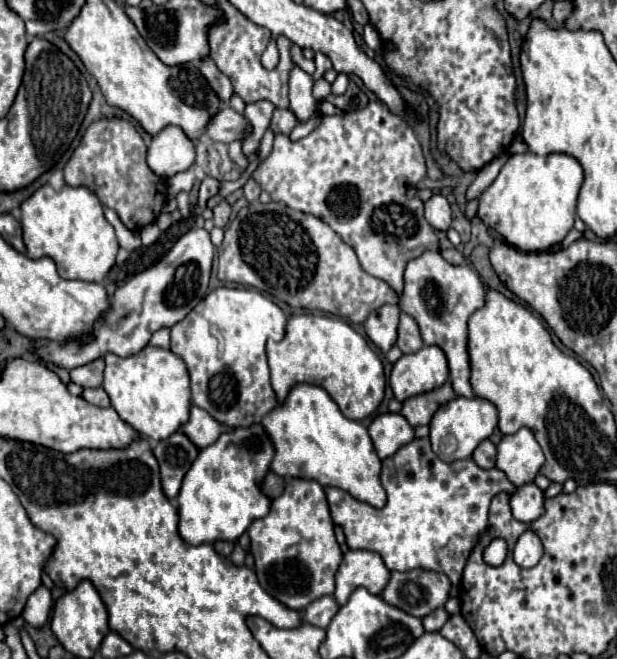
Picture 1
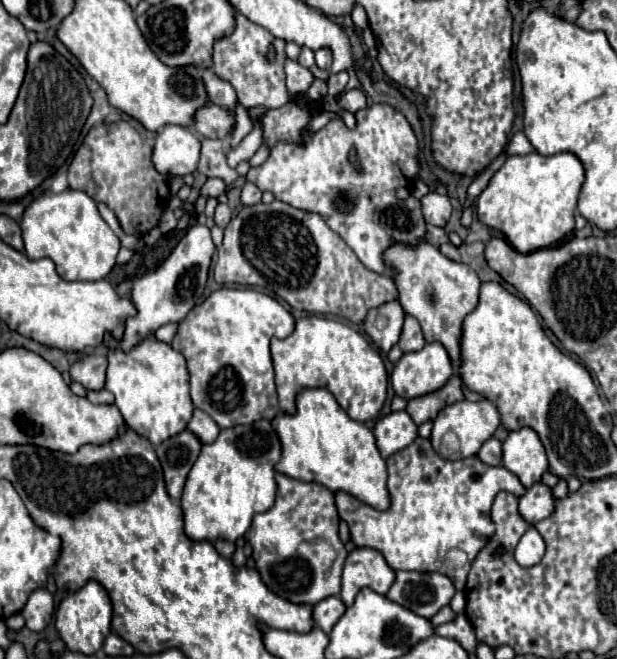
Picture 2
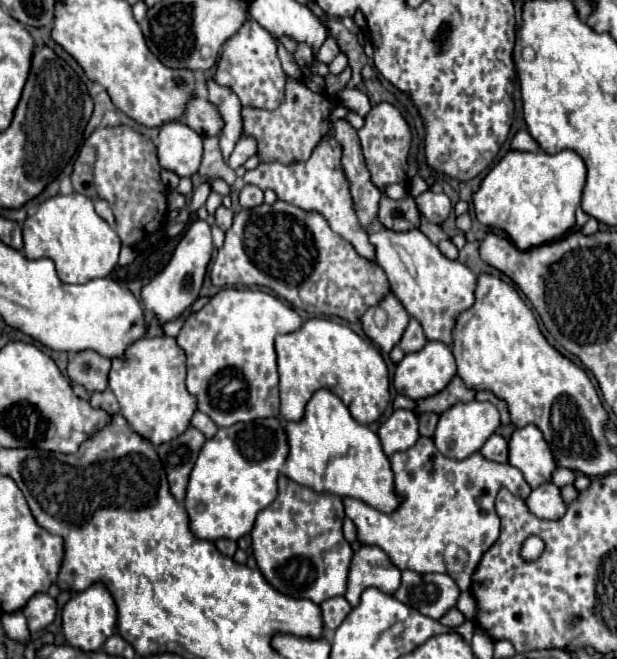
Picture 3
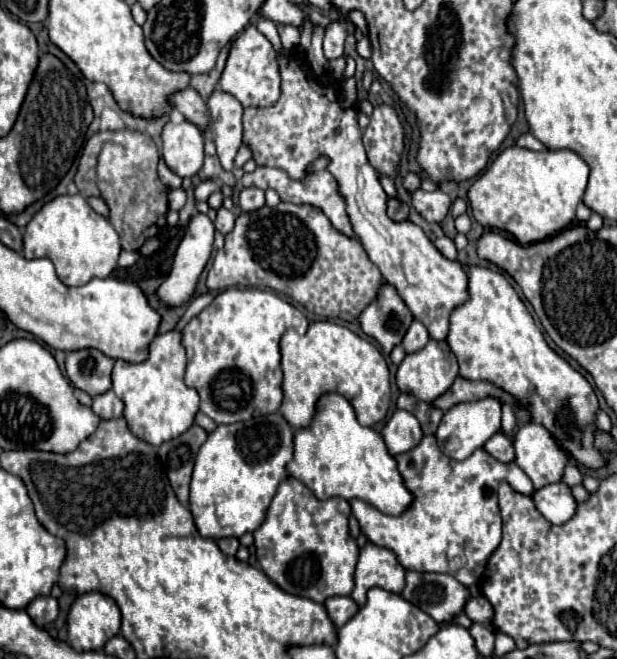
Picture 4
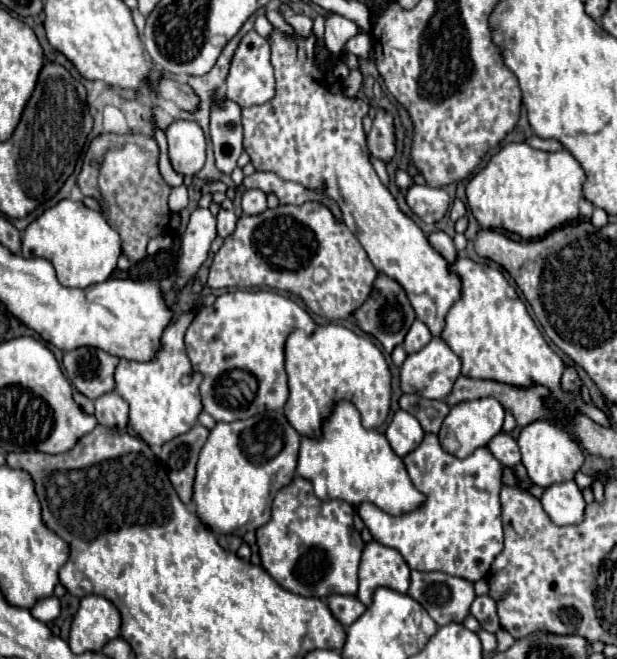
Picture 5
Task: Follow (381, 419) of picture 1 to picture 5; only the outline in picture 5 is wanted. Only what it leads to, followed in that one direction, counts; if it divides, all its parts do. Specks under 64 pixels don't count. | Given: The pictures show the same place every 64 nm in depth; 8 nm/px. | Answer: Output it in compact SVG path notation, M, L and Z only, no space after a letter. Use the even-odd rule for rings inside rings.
M398 410L386 430L386 438L398 456L406 456L422 442L424 430L412 414Z

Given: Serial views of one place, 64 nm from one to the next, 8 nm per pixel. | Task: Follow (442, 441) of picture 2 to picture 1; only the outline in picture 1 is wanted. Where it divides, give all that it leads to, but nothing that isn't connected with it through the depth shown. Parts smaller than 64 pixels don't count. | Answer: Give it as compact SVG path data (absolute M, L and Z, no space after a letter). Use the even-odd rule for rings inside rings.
M458 396L456 400L450 400L448 404L440 406L438 412L434 414L432 422L430 422L430 442L432 442L432 450L436 452L436 456L440 456L444 462L454 462L454 460L464 460L470 458L472 452L478 448L478 444L486 438L490 438L490 434L494 432L494 428L498 426L498 412L496 406L484 398L464 398ZM452 436L456 438L456 446L452 452L444 450L446 444L444 440Z

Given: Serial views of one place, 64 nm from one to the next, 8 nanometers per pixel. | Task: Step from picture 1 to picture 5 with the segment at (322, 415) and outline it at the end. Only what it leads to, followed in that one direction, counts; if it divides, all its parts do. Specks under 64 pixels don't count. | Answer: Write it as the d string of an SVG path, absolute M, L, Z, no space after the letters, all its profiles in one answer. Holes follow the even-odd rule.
M340 402L334 406L330 418L326 420L326 424L322 428L322 436L318 440L302 438L296 472L312 482L314 494L320 500L328 500L328 498L330 500L344 500L344 502L352 504L354 508L358 508L362 502L372 502L378 508L382 508L384 512L398 516L398 514L412 512L426 502L426 496L412 484L412 480L406 472L404 460L392 450L388 438L376 430L366 430L360 422L360 414L358 414L356 406L350 402Z

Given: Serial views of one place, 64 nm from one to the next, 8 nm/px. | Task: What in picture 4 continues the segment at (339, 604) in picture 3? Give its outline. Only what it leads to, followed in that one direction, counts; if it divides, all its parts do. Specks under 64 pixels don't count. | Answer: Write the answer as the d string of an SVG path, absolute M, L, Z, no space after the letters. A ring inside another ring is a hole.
M332 596L324 602L324 606L336 628L342 628L360 610L360 606L350 596Z

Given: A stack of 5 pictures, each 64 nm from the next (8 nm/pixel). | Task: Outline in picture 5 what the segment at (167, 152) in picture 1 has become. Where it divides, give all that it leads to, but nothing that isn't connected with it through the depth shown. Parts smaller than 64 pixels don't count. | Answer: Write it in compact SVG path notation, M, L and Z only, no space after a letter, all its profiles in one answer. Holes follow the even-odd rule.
M178 120L166 128L168 154L174 170L184 176L194 176L206 160L206 138L196 122Z

